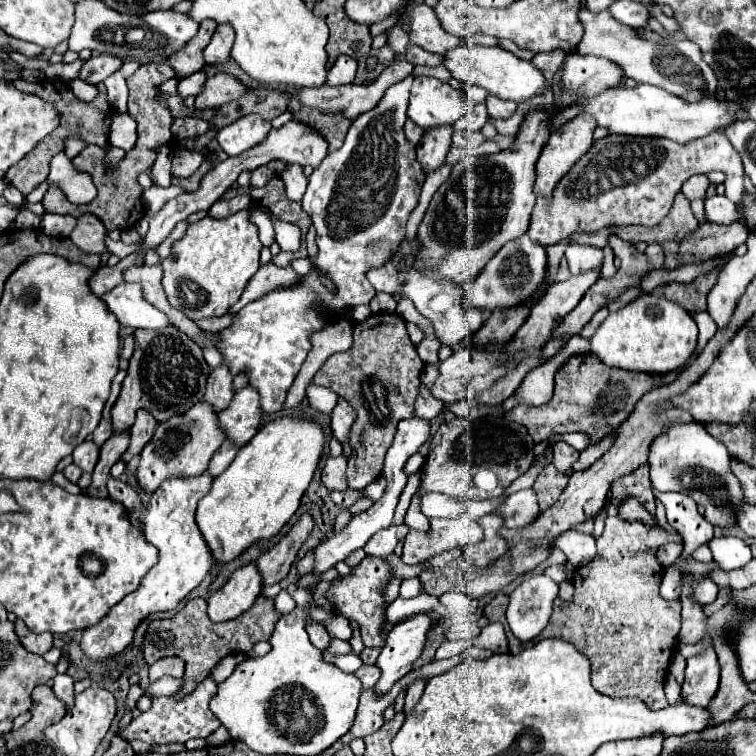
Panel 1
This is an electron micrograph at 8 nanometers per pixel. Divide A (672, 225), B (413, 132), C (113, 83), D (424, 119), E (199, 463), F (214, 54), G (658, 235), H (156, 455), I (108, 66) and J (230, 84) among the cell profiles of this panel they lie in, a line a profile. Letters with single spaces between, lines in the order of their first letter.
A G
B
C
D
E H
F
I
J

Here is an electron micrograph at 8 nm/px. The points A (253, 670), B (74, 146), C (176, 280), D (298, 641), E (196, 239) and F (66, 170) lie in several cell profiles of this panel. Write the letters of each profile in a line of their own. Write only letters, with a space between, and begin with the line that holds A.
A D
B
C E
F

